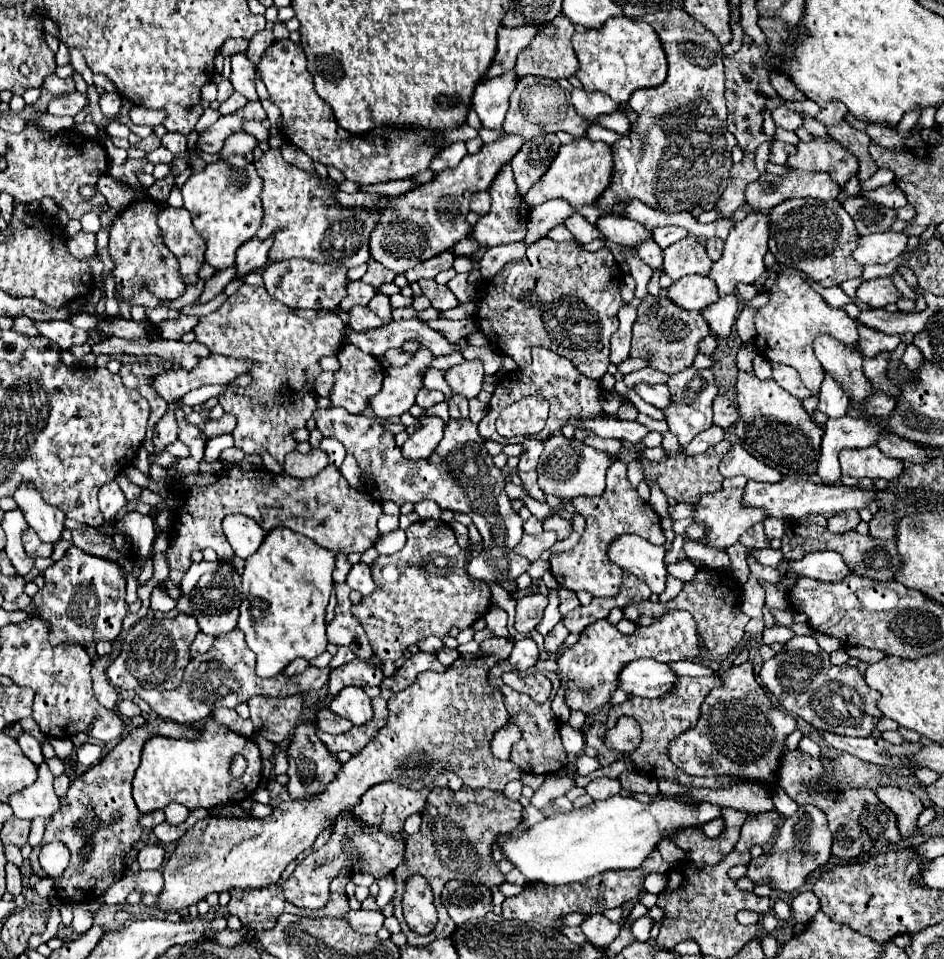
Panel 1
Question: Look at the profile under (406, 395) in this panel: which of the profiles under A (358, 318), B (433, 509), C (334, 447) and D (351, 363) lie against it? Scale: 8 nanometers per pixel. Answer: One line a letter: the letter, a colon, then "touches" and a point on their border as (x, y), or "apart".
A: apart
B: apart
C: apart
D: touches (380, 388)

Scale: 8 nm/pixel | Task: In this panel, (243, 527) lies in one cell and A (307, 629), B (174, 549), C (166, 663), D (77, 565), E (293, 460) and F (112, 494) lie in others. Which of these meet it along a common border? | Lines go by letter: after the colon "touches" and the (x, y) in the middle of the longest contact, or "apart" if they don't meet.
A: touches (258, 547)
B: touches (238, 514)
C: apart
D: apart
E: apart
F: apart

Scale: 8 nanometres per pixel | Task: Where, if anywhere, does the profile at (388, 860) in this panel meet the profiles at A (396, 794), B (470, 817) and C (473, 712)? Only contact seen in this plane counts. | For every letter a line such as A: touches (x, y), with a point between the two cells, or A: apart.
A: touches (371, 827)
B: touches (403, 854)
C: touches (339, 815)

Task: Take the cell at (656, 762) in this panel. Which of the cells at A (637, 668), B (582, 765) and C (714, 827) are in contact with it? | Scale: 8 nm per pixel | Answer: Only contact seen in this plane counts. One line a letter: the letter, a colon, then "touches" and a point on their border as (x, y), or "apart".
A: touches (656, 697)
B: touches (598, 761)
C: apart

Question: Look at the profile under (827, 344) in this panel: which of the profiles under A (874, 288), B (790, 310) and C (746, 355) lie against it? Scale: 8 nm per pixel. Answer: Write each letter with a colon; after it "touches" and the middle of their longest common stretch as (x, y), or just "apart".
A: apart
B: touches (831, 336)
C: apart

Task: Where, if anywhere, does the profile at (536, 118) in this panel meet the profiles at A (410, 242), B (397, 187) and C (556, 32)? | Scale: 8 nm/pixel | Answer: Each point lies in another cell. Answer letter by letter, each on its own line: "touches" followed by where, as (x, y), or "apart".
A: touches (515, 133)
B: apart
C: touches (538, 75)

